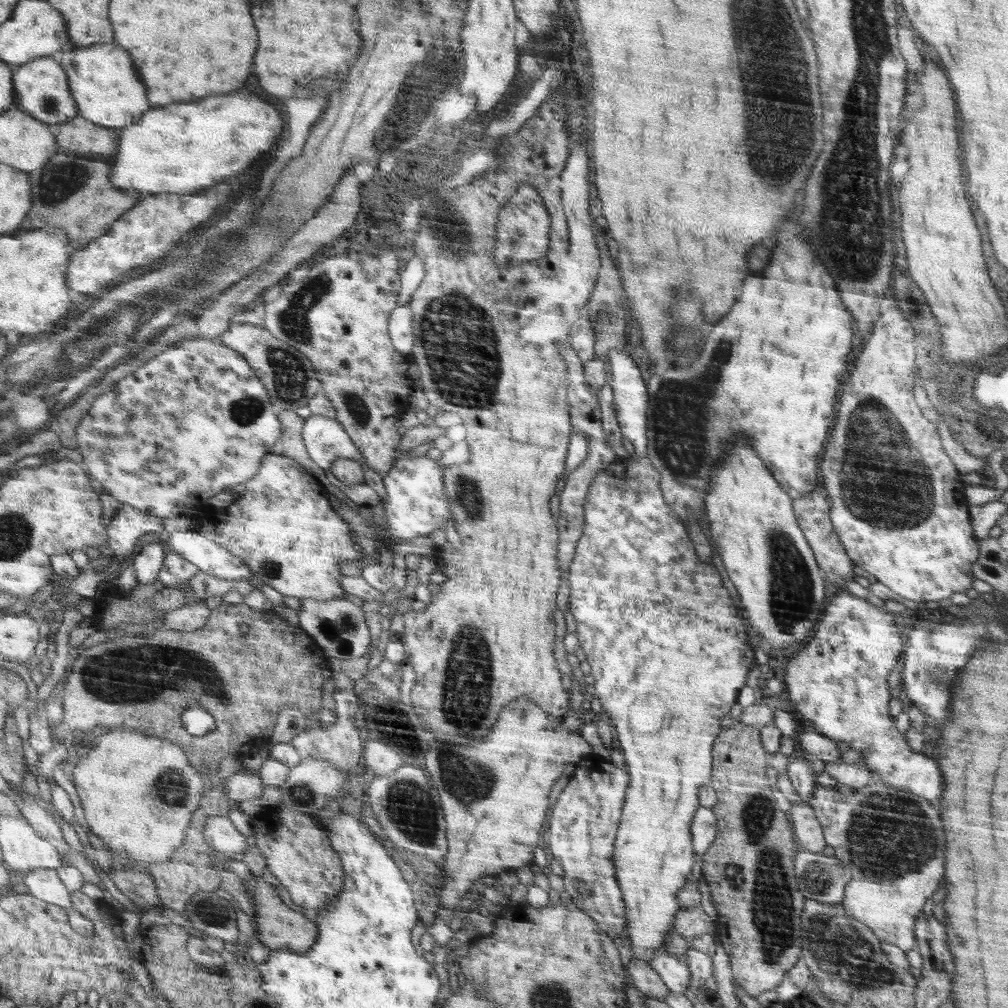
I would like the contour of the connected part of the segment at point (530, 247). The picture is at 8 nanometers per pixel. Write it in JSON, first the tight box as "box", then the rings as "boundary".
{"box":[495,182,552,266],"boundary":[[[522,182],[517,191],[511,196],[511,200],[499,212],[499,222],[496,225],[495,238],[498,245],[495,247],[495,261],[497,265],[510,266],[526,262],[526,260],[538,260],[546,257],[550,250],[550,232],[552,218],[547,210],[538,189],[531,183]]]}

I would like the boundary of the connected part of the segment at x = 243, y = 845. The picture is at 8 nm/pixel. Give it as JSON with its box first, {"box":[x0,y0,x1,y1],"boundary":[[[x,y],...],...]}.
{"box":[206,815,251,856],"boundary":[[[214,815],[207,822],[206,839],[216,852],[228,856],[232,854],[245,854],[251,848],[248,846],[246,837],[236,828],[236,824],[230,820],[228,815]]]}

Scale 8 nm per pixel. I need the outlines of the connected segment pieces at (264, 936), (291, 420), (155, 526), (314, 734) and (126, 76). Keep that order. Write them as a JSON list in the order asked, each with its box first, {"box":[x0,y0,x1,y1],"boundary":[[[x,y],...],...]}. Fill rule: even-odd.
[{"box":[244,876,320,953],"boundary":[[[252,876],[244,879],[246,887],[252,889],[249,892],[251,903],[254,904],[254,925],[257,932],[257,942],[272,950],[295,951],[296,953],[308,953],[310,948],[318,941],[320,930],[318,924],[306,919],[304,914],[291,910],[282,902],[278,890],[265,882],[261,876]]]},{"box":[271,411,330,486],"boundary":[[[282,411],[278,414],[280,421],[283,422],[284,434],[283,437],[276,442],[271,453],[284,455],[288,458],[295,459],[296,462],[304,463],[304,466],[307,466],[311,474],[315,475],[321,483],[330,486],[324,469],[318,466],[307,453],[307,446],[303,438],[303,430],[306,422],[294,411]]]},{"box":[108,504,164,560],"boundary":[[[126,504],[108,527],[109,544],[115,552],[115,558],[123,560],[134,556],[134,550],[144,534],[164,530],[164,520]]]},{"box":[291,721,362,772],"boundary":[[[336,721],[326,726],[315,726],[295,736],[291,743],[302,759],[312,757],[331,762],[339,770],[357,772],[356,766],[362,756],[362,742],[348,721]]]},{"box":[54,44,152,129],"boundary":[[[114,44],[78,47],[54,54],[63,63],[80,107],[80,115],[100,126],[124,129],[138,124],[152,110],[148,86],[140,78],[134,58],[124,46]]]}]

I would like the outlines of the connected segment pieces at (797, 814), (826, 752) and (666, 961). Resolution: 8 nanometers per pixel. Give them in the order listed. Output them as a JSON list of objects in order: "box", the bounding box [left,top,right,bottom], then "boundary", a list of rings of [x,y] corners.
[{"box":[789,803,826,854],"boundary":[[[791,803],[789,813],[794,822],[797,842],[808,852],[822,854],[826,848],[822,827],[808,803]]]},{"box":[795,727,841,762],"boundary":[[[805,727],[795,738],[797,754],[814,754],[823,762],[834,762],[841,758],[836,740],[826,738],[818,731]]]},{"box":[647,948,693,994],"boundary":[[[664,948],[655,950],[655,958],[647,964],[651,969],[656,971],[656,974],[662,981],[664,985],[672,992],[676,994],[686,994],[691,988],[693,981],[690,966],[687,963],[680,959],[679,957],[668,953]]]}]

